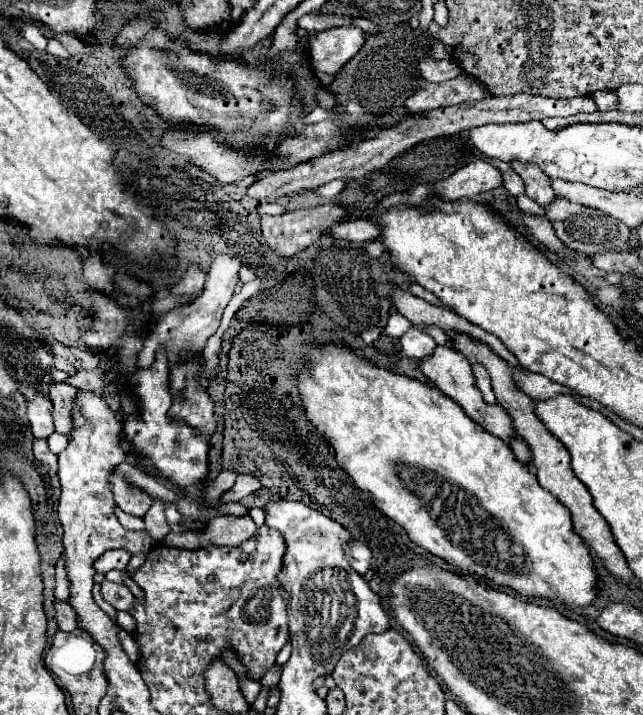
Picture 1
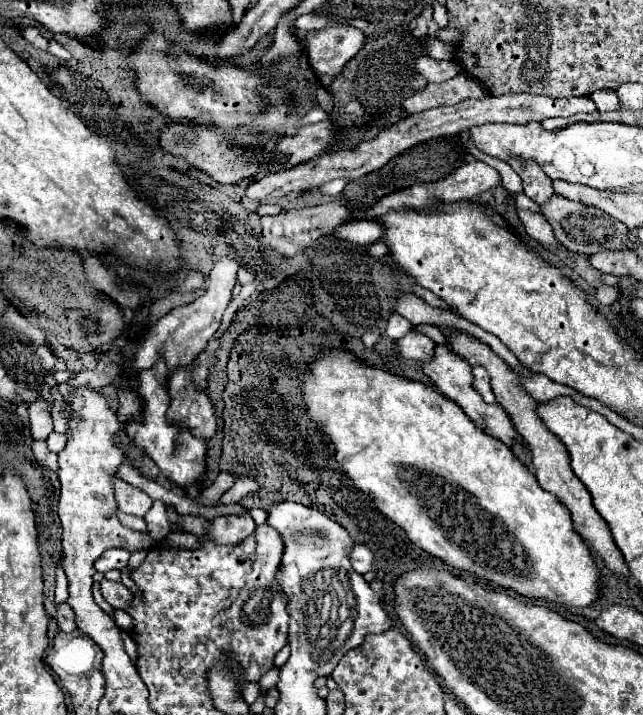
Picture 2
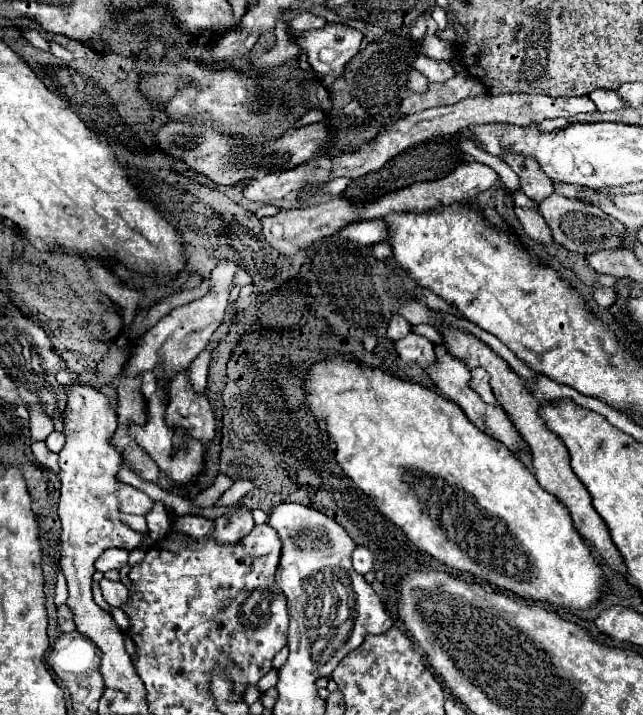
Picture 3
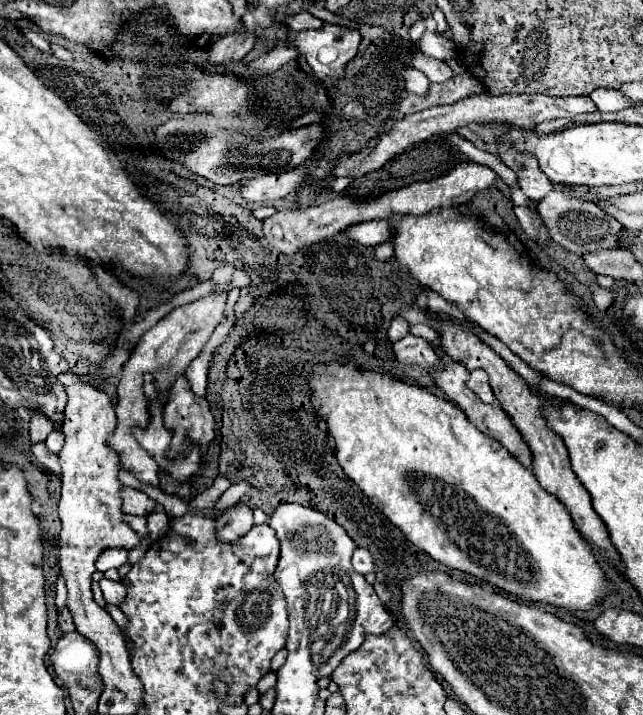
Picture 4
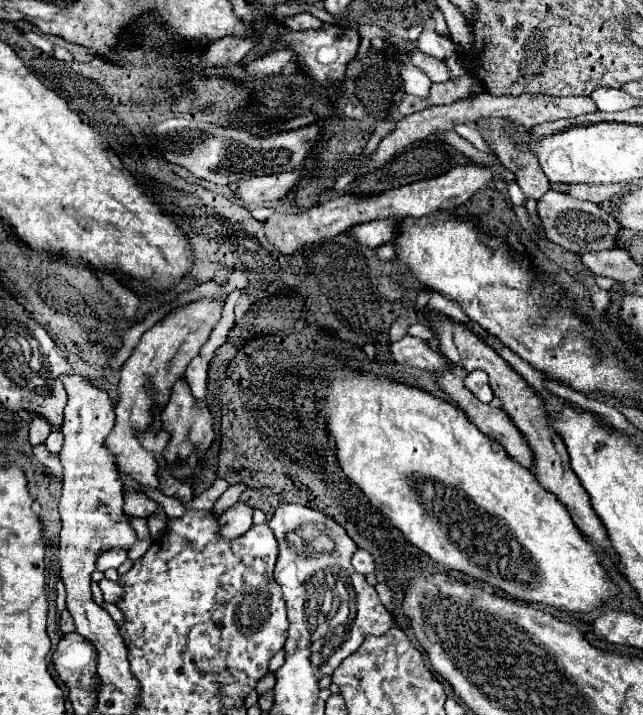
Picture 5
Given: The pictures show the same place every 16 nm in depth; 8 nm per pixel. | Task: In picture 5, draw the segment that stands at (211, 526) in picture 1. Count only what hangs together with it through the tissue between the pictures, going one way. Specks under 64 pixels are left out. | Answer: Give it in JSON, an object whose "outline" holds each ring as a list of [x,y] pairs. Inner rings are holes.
{"outline":[[[236,502],[232,508],[228,508],[220,518],[220,534],[226,538],[238,538],[252,526],[252,508],[244,502]]]}

